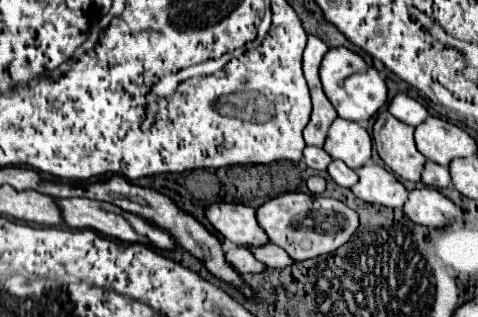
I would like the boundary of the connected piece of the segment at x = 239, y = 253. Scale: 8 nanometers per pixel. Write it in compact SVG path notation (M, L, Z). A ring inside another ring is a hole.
M224 246L224 256L226 262L236 268L236 272L240 274L248 274L248 272L262 272L266 266L262 262L258 262L256 258L252 258L252 254L246 248L238 248L238 246Z

